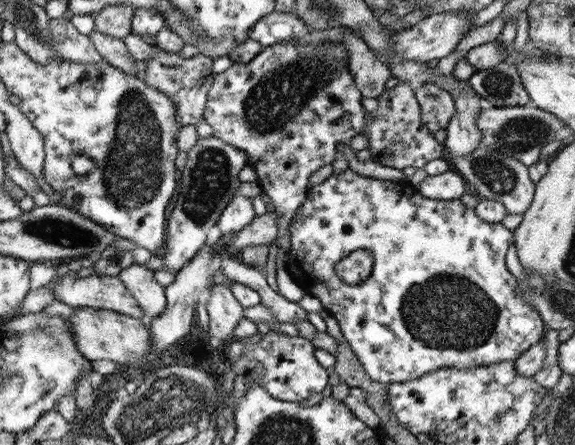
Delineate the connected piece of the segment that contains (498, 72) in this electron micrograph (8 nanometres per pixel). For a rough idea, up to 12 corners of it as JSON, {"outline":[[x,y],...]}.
{"outline":[[500,62],[467,79],[484,105],[530,104],[514,66]]}

